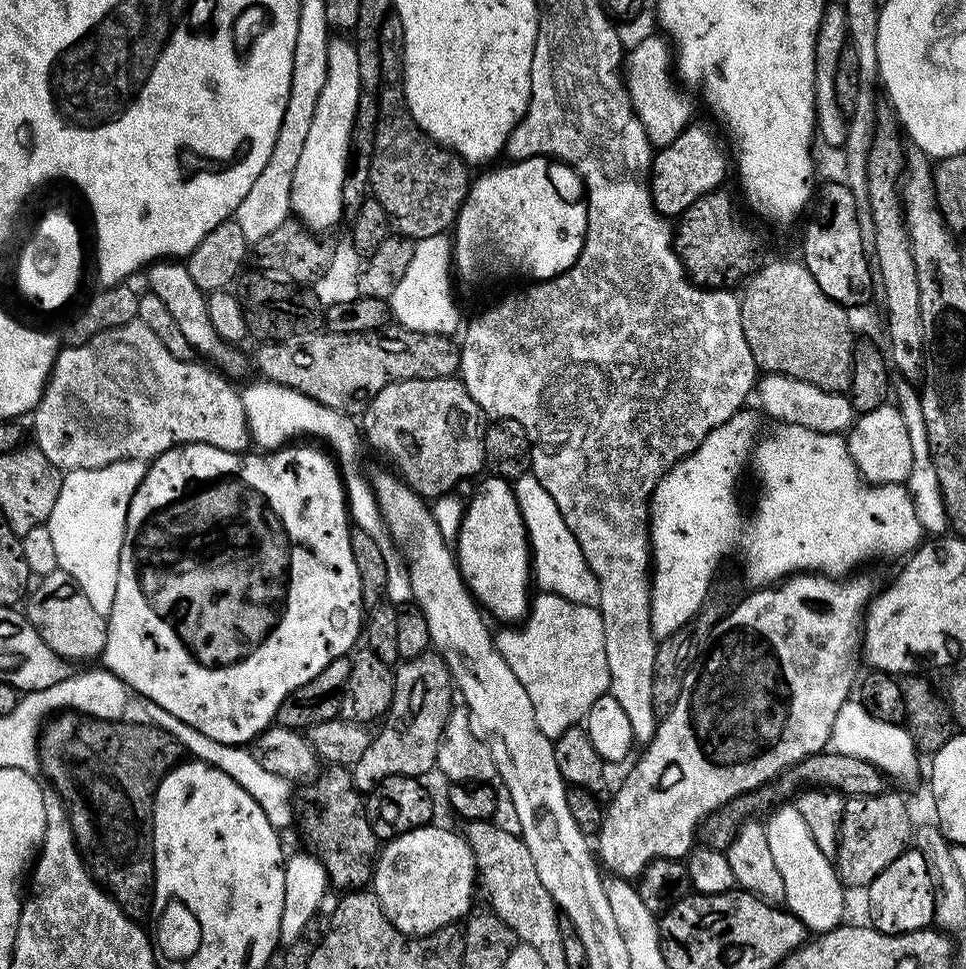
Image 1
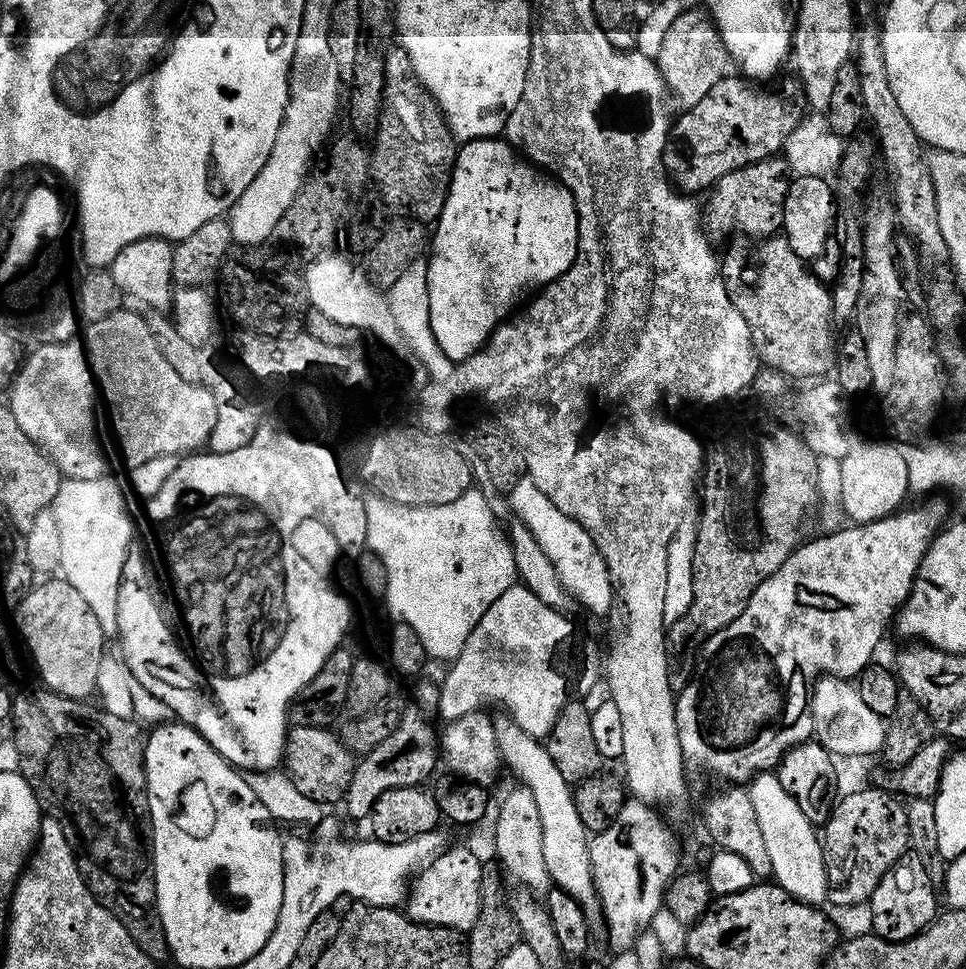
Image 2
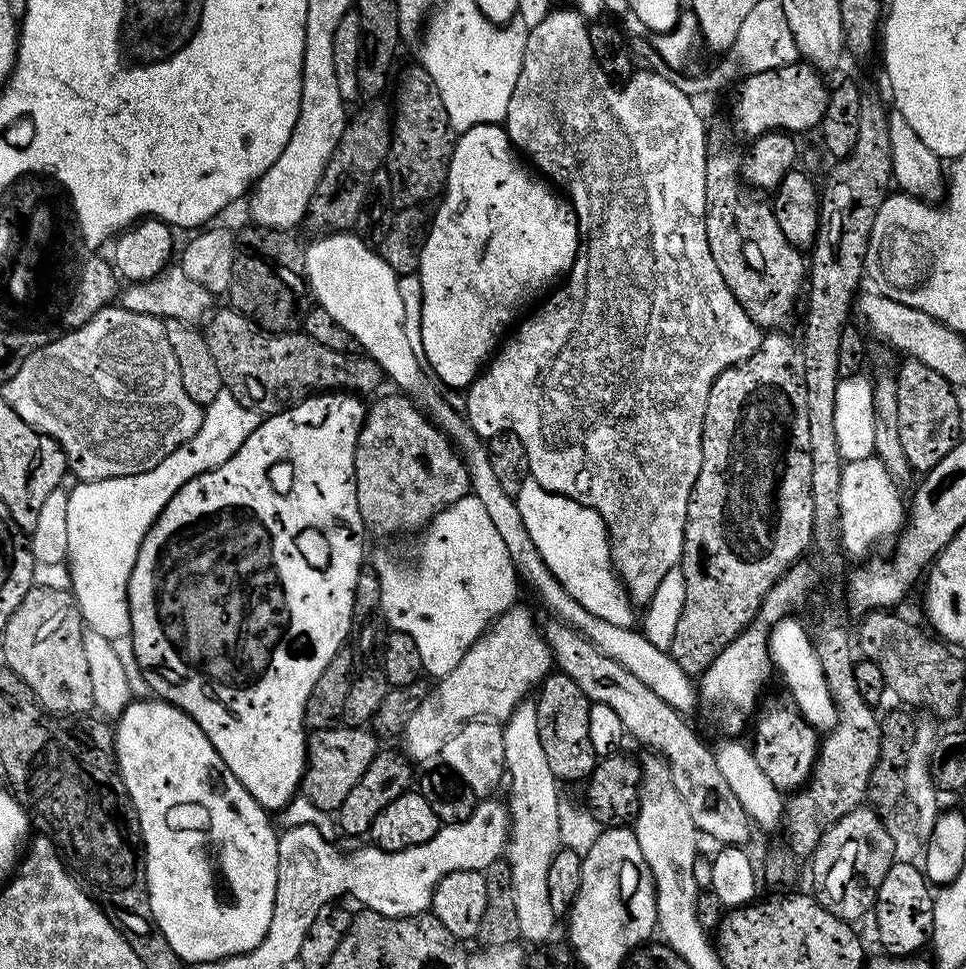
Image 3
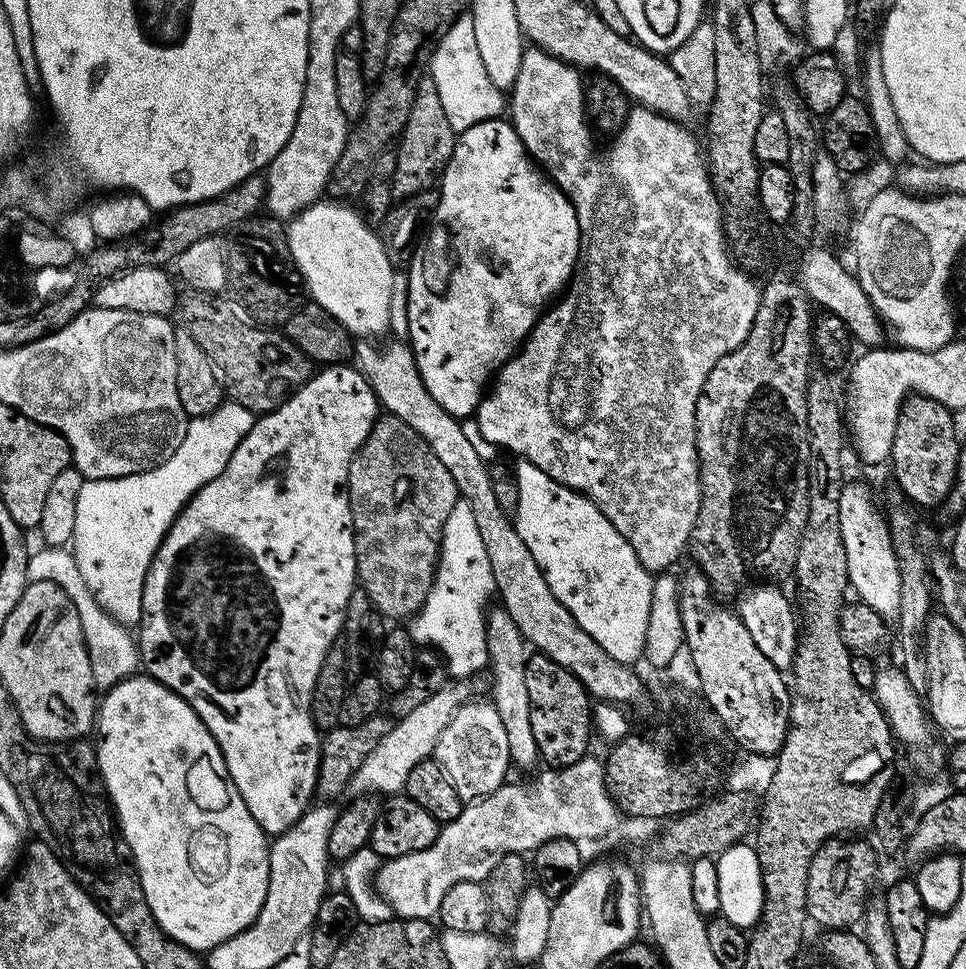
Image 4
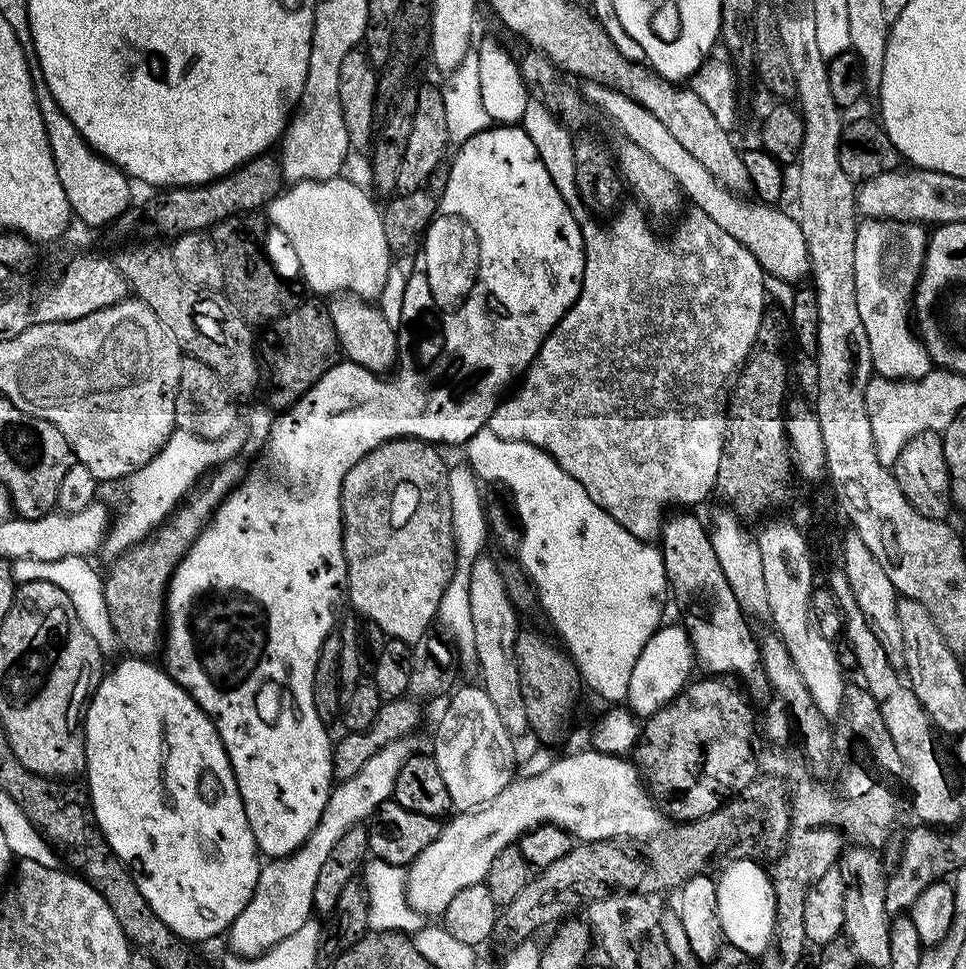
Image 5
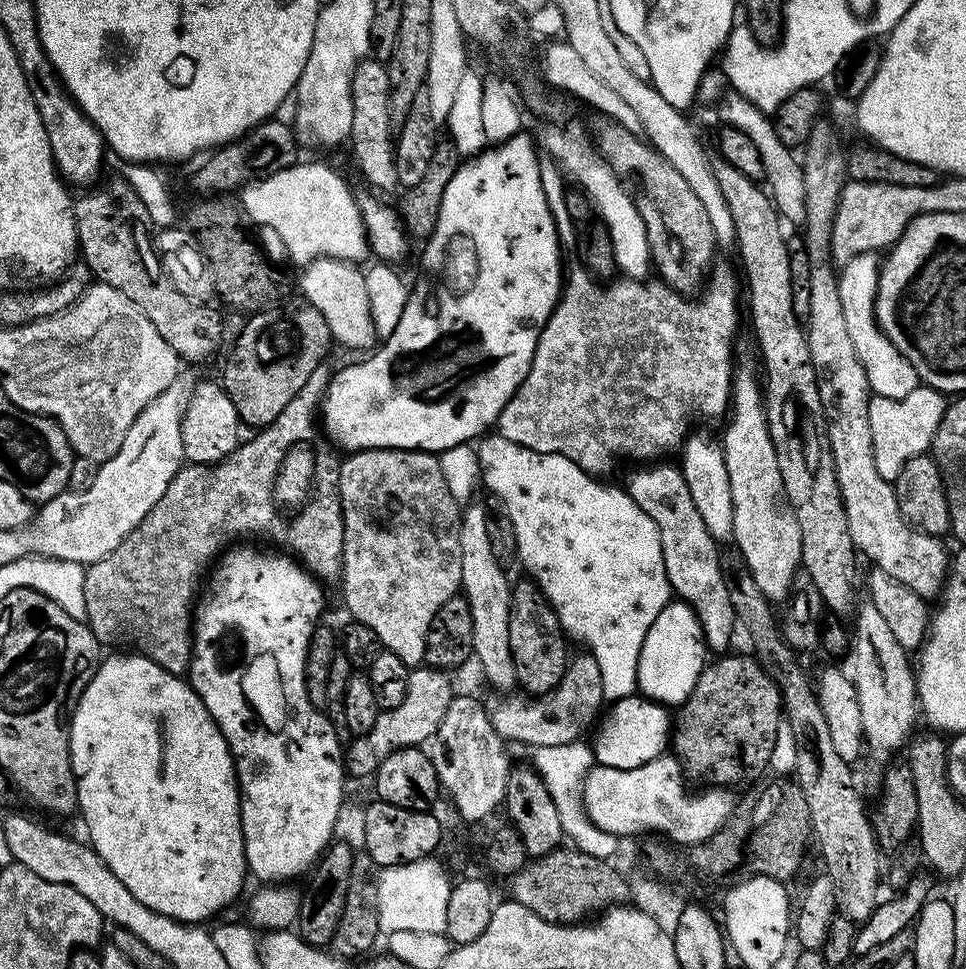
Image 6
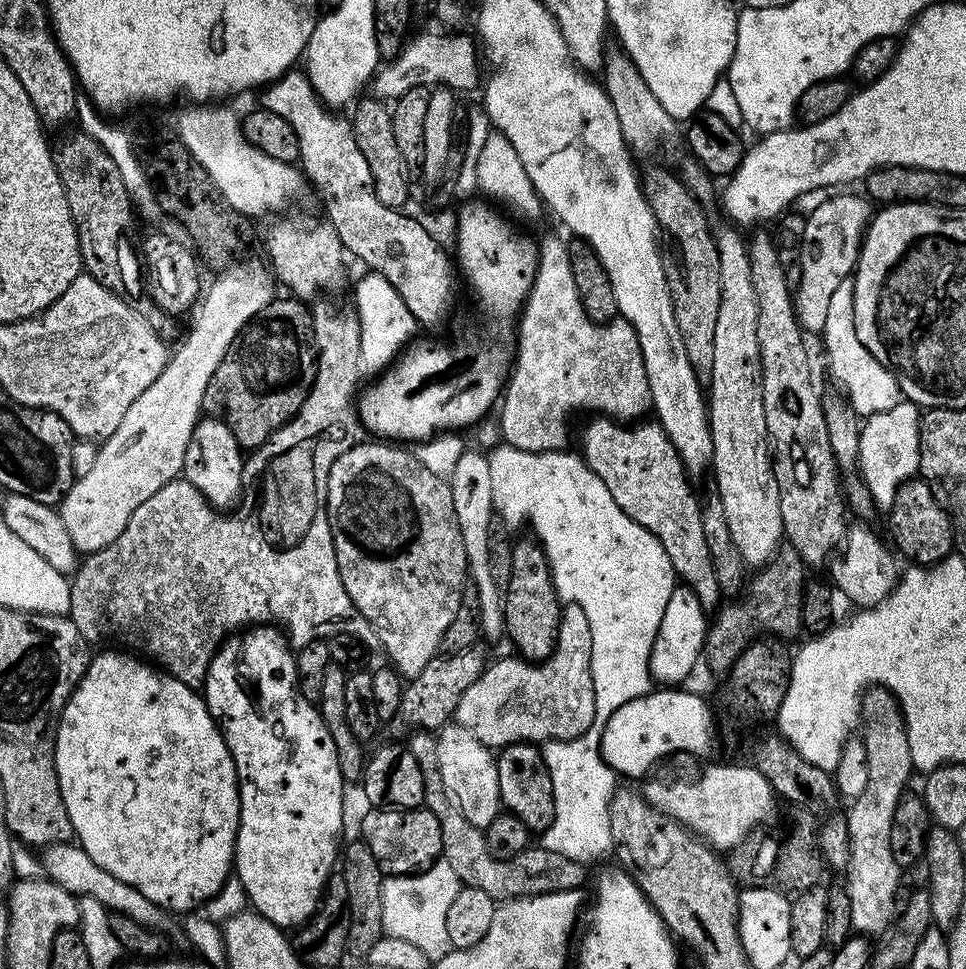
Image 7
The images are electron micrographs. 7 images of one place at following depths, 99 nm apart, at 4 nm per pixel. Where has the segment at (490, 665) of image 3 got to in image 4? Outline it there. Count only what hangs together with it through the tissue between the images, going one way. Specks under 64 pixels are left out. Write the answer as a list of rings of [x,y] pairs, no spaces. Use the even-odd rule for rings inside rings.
[[[468,680],[446,683],[442,690],[438,690],[438,694],[432,695],[427,702],[422,702],[422,706],[417,706],[412,713],[399,717],[386,734],[386,738],[382,738],[382,742],[378,742],[378,746],[370,750],[366,762],[362,762],[362,766],[352,775],[347,791],[352,792],[353,797],[381,794],[380,792],[399,793],[410,770],[414,770],[418,761],[429,759],[435,753],[438,738],[442,730],[446,730],[446,722],[450,722],[456,711],[468,703],[468,686]]]

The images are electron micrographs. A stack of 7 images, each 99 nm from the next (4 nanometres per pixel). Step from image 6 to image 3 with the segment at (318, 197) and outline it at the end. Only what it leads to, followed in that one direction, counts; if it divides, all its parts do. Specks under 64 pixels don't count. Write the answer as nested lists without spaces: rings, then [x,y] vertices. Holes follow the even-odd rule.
[[[351,231],[324,234],[316,239],[320,240],[314,241],[309,246],[308,252],[306,248],[302,256],[306,279],[315,303],[325,308],[330,318],[341,324],[359,347],[361,344],[365,348],[361,349],[368,359],[380,367],[381,373],[387,379],[389,376],[400,387],[397,389],[407,390],[409,393],[421,392],[424,395],[423,407],[431,414],[435,423],[451,437],[455,447],[462,453],[462,459],[468,466],[471,495],[479,498],[482,506],[486,506],[486,514],[490,514],[498,534],[502,534],[502,542],[506,542],[506,550],[510,550],[510,558],[516,568],[517,577],[523,583],[525,580],[532,587],[533,594],[556,615],[553,617],[557,621],[576,628],[594,646],[598,646],[598,650],[602,650],[606,658],[614,658],[618,666],[626,666],[626,670],[630,670],[634,678],[646,682],[646,686],[650,686],[650,690],[654,690],[654,694],[658,694],[662,702],[666,702],[681,714],[688,714],[692,707],[695,709],[698,704],[697,685],[693,677],[691,680],[684,673],[683,666],[676,661],[679,659],[671,651],[654,646],[654,642],[646,639],[643,631],[635,627],[614,626],[590,614],[588,610],[578,606],[578,602],[574,602],[574,598],[566,594],[562,582],[558,582],[558,578],[550,574],[546,562],[542,562],[542,554],[538,554],[538,546],[534,546],[534,542],[530,542],[530,534],[526,534],[526,522],[522,522],[522,514],[518,510],[515,499],[510,494],[506,494],[506,490],[502,490],[502,485],[494,475],[488,457],[487,443],[468,425],[467,419],[459,411],[456,413],[432,389],[433,381],[421,357],[410,347],[404,329],[402,294],[397,272],[381,258],[375,247],[369,247]]]

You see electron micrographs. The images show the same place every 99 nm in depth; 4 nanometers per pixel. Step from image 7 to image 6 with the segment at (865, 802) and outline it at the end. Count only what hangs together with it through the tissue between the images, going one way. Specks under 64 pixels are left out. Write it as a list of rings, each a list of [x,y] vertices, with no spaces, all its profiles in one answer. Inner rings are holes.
[[[870,602],[864,605],[855,613],[856,629],[853,627],[850,632],[850,651],[842,660],[842,671],[852,685],[856,687],[858,694],[858,707],[862,710],[862,730],[864,731],[864,743],[866,745],[866,756],[869,756],[876,764],[887,765],[893,759],[896,751],[903,749],[909,743],[913,735],[912,727],[918,724],[918,697],[916,695],[916,677],[908,666],[909,656],[898,638],[894,638],[890,626],[878,614],[878,610]]]

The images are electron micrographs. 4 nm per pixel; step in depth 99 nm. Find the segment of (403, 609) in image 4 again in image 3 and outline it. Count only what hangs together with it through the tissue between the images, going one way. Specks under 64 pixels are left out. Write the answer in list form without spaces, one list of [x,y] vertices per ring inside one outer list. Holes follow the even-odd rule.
[[[396,395],[400,396],[382,397],[365,411],[354,454],[358,510],[362,510],[365,529],[376,536],[419,533],[442,510],[470,492],[468,466],[453,441],[416,409],[407,395]],[[376,488],[384,488],[380,492],[384,504],[375,500]]]

